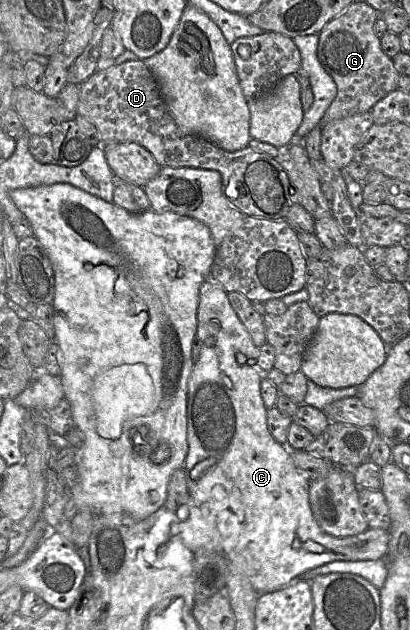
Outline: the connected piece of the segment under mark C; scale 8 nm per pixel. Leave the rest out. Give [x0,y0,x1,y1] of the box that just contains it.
[184,279,390,593]

